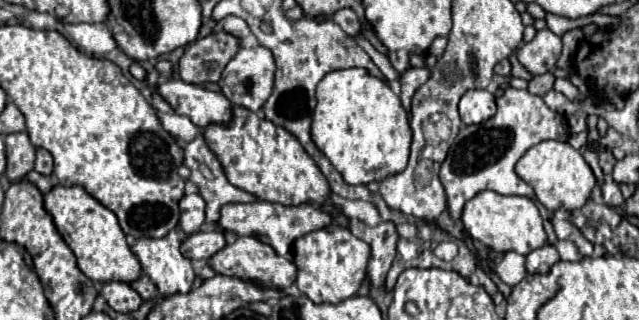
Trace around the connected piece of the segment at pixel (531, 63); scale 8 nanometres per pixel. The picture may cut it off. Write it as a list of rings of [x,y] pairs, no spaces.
[[[540,29],[536,31],[536,37],[530,43],[524,43],[518,49],[516,57],[532,75],[542,75],[556,65],[560,51],[562,51],[560,37],[554,35],[550,29]]]

